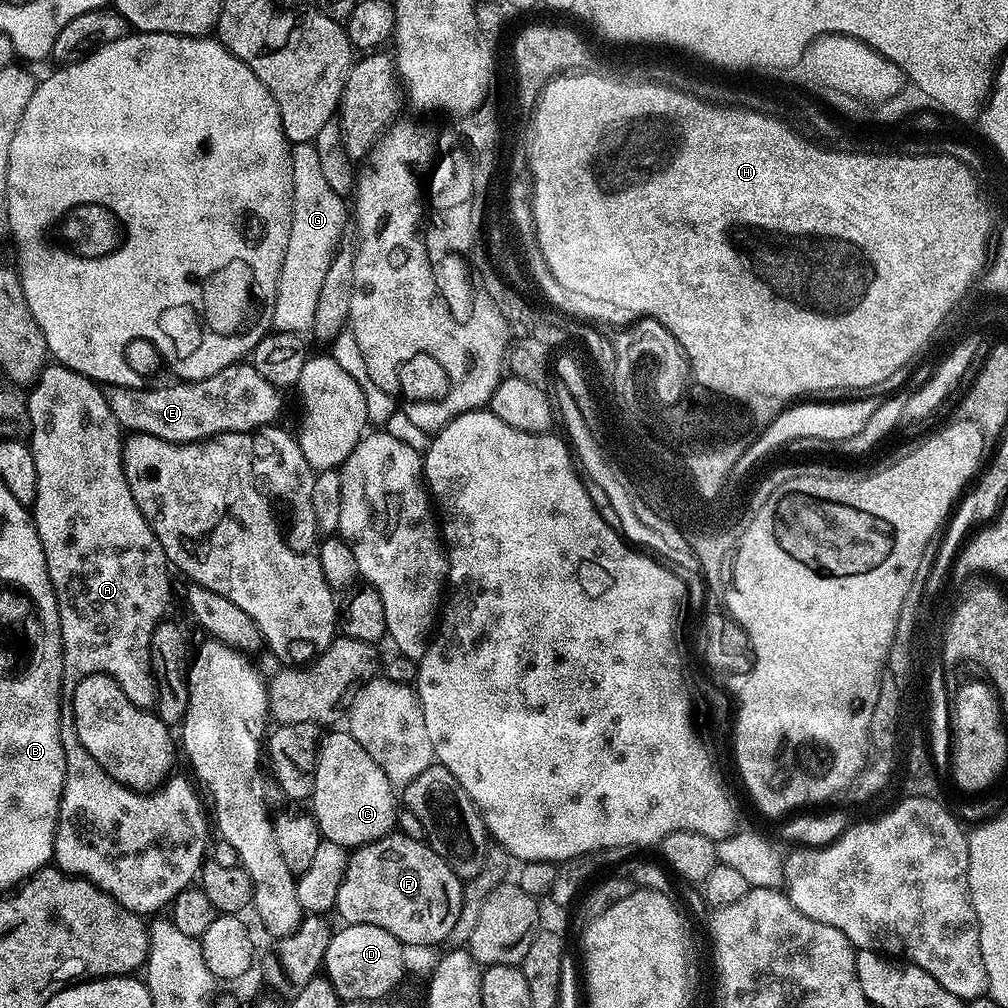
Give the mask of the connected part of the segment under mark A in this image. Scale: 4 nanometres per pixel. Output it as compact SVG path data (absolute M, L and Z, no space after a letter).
M52 362L40 372L35 383L27 393L28 413L30 422L27 427L32 431L30 443L34 462L38 466L38 494L34 505L34 519L38 538L42 542L42 550L46 554L46 570L50 574L50 582L54 586L58 618L60 619L60 641L64 647L64 675L69 681L81 680L95 672L107 672L118 682L120 689L140 708L151 709L156 703L156 675L152 672L152 655L150 654L150 638L154 634L156 625L165 619L168 603L172 600L172 580L168 577L170 565L168 555L162 550L154 530L146 522L142 510L138 510L138 502L134 502L134 494L130 494L130 486L126 482L124 461L122 459L122 429L110 406L104 397L104 388L96 381L70 370L66 366Z

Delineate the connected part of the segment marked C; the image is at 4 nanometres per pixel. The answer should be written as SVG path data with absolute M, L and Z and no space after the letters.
M347 730L332 732L323 737L320 757L310 797L311 815L315 816L320 835L349 850L372 844L389 835L398 824L398 792L386 778L382 766L358 746Z

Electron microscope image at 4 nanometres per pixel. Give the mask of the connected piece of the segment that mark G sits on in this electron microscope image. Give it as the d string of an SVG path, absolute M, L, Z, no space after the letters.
M315 143L310 144L294 144L291 145L292 150L292 169L298 170L294 174L294 178L298 178L298 200L292 200L292 202L298 202L298 204L292 204L292 206L298 206L298 208L292 208L292 221L290 222L290 242L286 242L286 250L284 251L284 257L282 258L282 270L280 271L280 277L278 278L278 286L276 287L276 297L274 298L274 306L270 309L270 316L272 316L271 327L278 332L294 332L297 334L304 334L311 329L312 323L314 322L314 309L318 303L318 293L322 287L322 281L326 275L326 270L330 267L332 257L336 255L336 249L340 247L342 241L345 239L344 236L344 223L349 223L350 212L344 209L346 204L345 197L334 194L334 190L330 190L330 185L327 184L325 176L322 174L322 162L318 158L318 150L316 149Z

